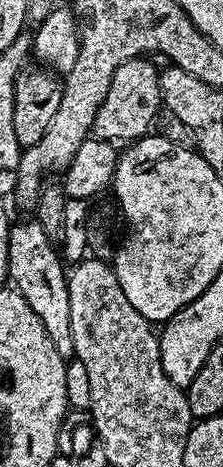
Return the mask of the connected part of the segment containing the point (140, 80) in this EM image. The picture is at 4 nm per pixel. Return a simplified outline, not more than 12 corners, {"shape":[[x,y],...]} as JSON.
{"shape":[[143,56],[113,72],[94,137],[130,144],[163,106],[160,67]]}

